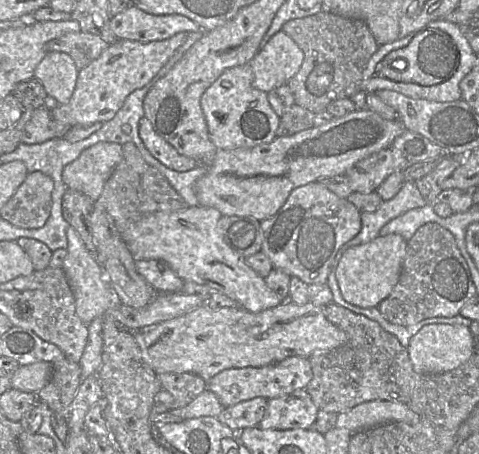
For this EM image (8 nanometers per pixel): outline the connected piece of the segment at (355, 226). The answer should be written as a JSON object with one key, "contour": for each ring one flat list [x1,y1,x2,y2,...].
{"contour":[[320,182,295,188,280,210,271,218,261,221,262,249,274,268,302,280,307,285,325,284,335,256,342,245,354,238,362,228,361,212,346,198,339,197]]}

